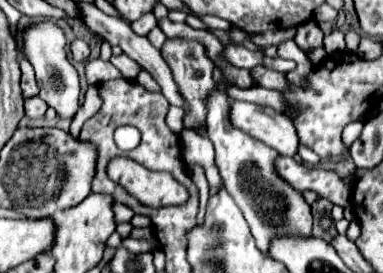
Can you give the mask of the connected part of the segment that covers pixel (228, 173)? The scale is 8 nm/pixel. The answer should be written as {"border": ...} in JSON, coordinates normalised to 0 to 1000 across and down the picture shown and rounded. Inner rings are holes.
{"border":[[[559,330],[554,352],[543,352],[543,432],[538,432],[543,505],[554,513],[559,549],[564,549],[569,630],[574,630],[585,674],[595,681],[590,696],[611,718],[611,733],[632,762],[637,799],[658,842],[658,864],[668,872],[668,901],[689,930],[700,930],[705,879],[721,857],[768,850],[768,857],[809,864],[815,857],[809,755],[794,740],[783,703],[757,689],[715,630],[715,579],[726,571],[726,557],[700,542],[695,527],[679,527],[668,505],[648,498],[642,484],[606,469],[606,454],[595,454],[595,381],[601,381],[595,352],[574,330]],[[606,681],[616,681],[616,689],[606,689]],[[679,725],[689,725],[684,755],[658,740],[658,733],[679,733]]]}

